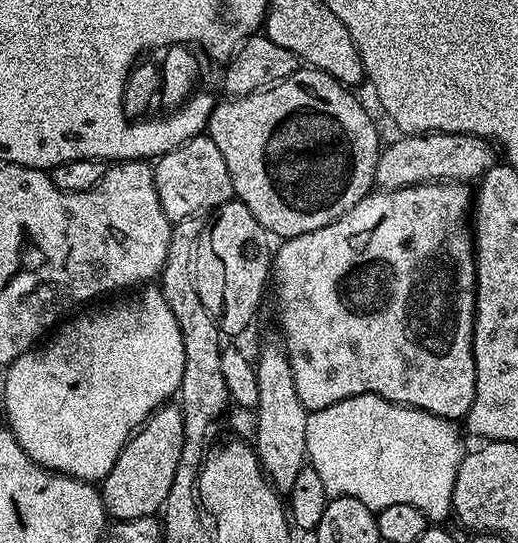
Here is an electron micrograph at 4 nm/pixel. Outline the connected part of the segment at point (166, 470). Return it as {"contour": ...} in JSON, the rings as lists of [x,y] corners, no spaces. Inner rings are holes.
{"contour":[[[168,403],[159,406],[125,443],[121,455],[117,455],[117,463],[109,471],[109,475],[101,482],[103,506],[107,508],[108,518],[115,521],[132,521],[142,517],[150,517],[162,510],[165,499],[169,495],[169,487],[173,487],[173,475],[177,475],[177,463],[181,463],[181,447],[185,439],[183,411],[178,404]]]}

